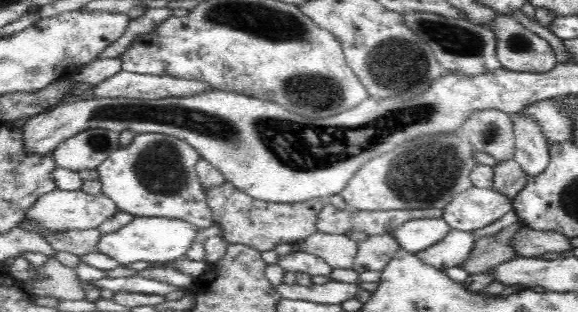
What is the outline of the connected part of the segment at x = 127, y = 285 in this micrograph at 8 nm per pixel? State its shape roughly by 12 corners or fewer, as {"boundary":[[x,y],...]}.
{"boundary":[[104,278],[94,282],[99,290],[142,294],[170,294],[176,287],[141,278]]}

